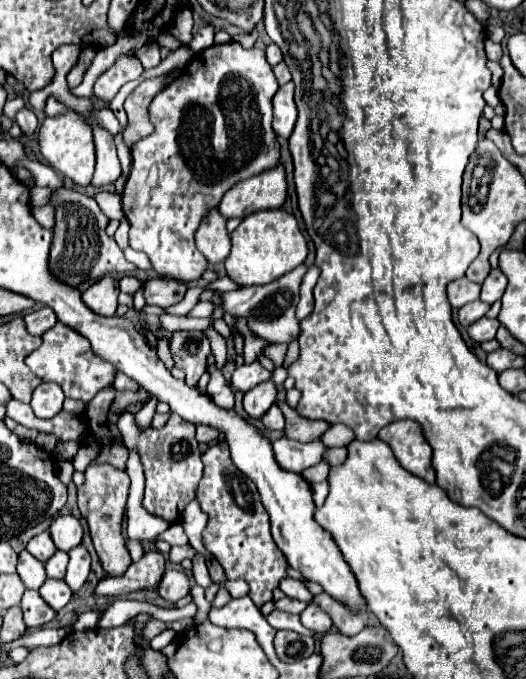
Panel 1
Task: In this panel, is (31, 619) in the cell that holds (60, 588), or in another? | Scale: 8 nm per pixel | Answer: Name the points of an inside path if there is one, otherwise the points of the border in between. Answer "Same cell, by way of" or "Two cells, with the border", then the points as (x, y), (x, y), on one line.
Two cells, with the border (38, 591), (40, 593), (40, 596), (54, 610), (56, 610), (57, 613)

